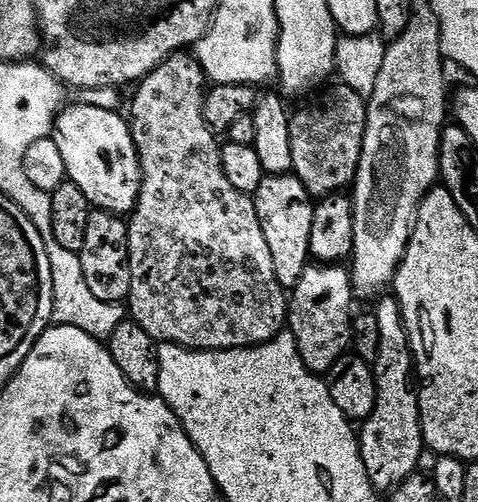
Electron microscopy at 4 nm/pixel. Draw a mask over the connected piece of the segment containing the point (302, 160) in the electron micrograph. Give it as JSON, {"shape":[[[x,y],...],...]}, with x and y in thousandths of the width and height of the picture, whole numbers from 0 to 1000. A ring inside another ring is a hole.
{"shape":[[[709,165],[705,173],[684,173],[672,185],[676,191],[659,207],[628,217],[623,225],[617,221],[607,235],[613,349],[623,351],[628,363],[636,363],[644,386],[659,394],[722,384],[738,369],[753,331],[753,307],[762,291],[768,201],[724,167]]]}

